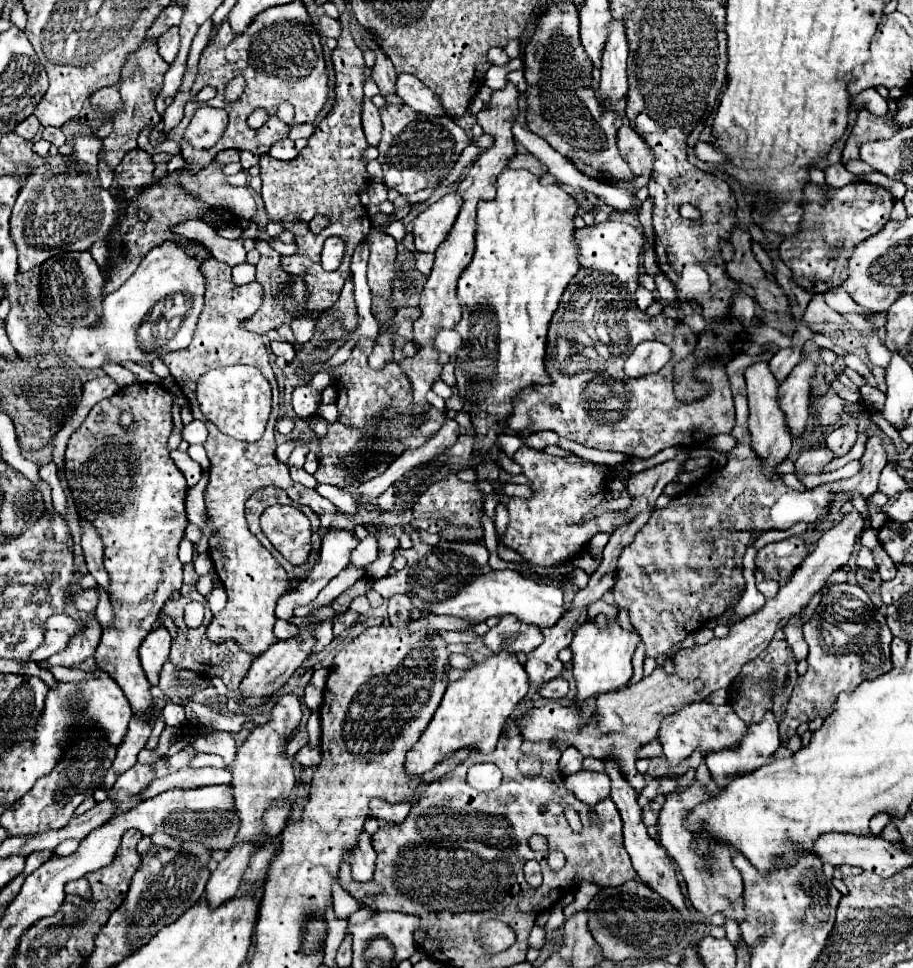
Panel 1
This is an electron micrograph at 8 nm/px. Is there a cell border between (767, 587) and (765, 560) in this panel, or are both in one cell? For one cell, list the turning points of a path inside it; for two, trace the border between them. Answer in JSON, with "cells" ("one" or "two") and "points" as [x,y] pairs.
{"cells":"two","points":[[756,568],[760,569],[760,571],[762,571],[762,573],[768,579],[773,579],[781,583]]}

